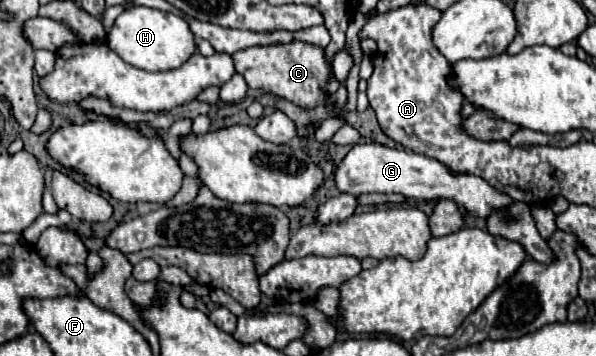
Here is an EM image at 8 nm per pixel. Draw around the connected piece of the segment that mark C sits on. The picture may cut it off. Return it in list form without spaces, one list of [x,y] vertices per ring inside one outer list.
[[[290,41],[290,43],[276,43],[276,45],[258,45],[248,47],[232,55],[236,71],[246,79],[250,89],[262,89],[276,97],[282,97],[302,109],[322,107],[336,107],[330,101],[330,93],[324,89],[332,77],[332,65],[324,55],[324,49],[318,45],[310,45],[304,41]]]

